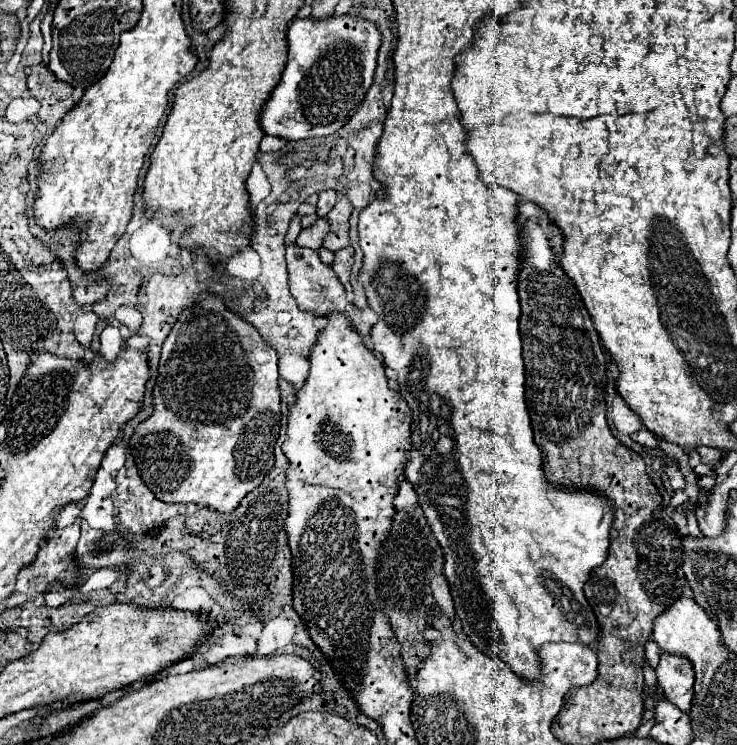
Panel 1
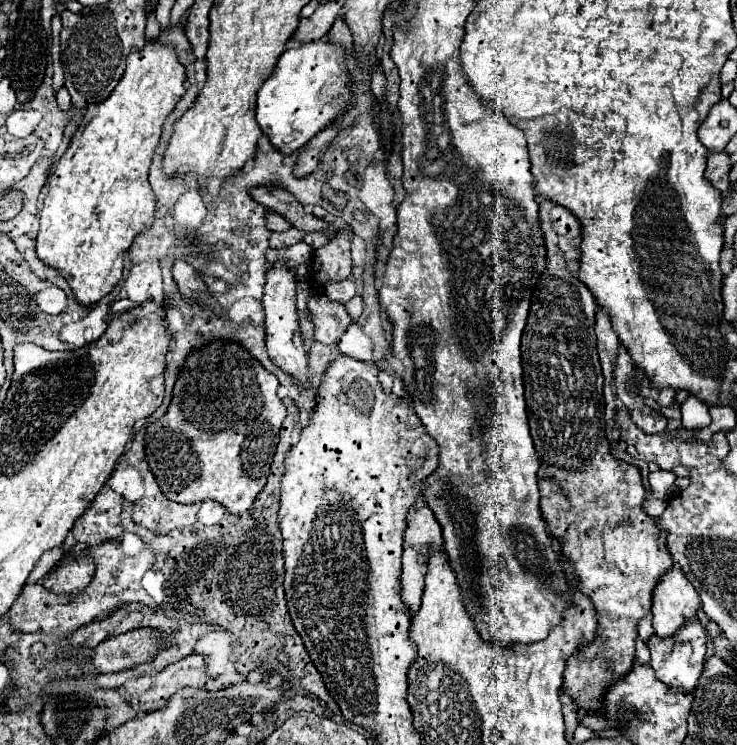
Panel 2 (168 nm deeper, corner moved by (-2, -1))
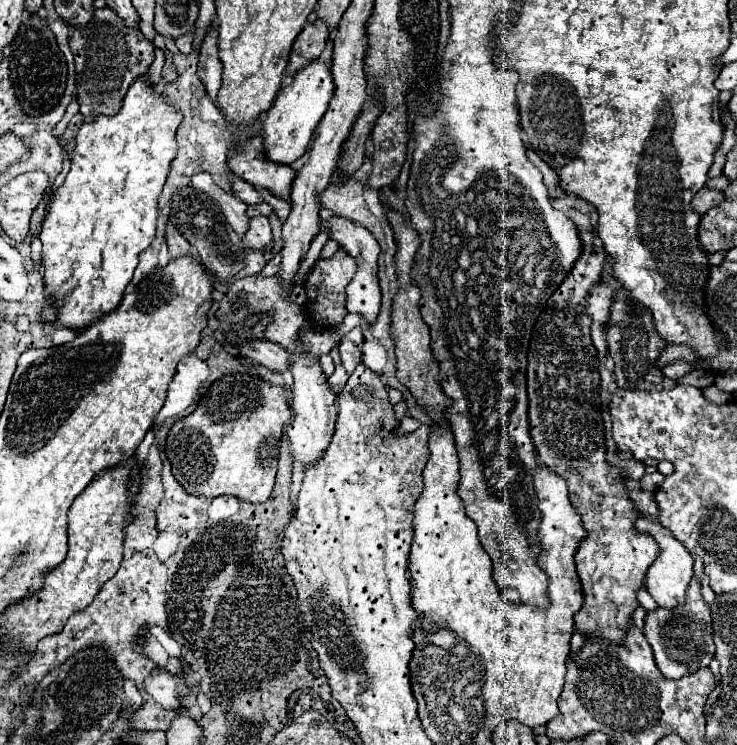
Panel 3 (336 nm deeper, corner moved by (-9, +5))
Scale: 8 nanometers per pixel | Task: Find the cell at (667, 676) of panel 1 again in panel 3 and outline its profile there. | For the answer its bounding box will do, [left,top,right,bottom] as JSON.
[643,576,715,678]

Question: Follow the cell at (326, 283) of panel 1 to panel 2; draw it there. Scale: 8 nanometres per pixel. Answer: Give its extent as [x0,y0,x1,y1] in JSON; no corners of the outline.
[308,290,352,344]

